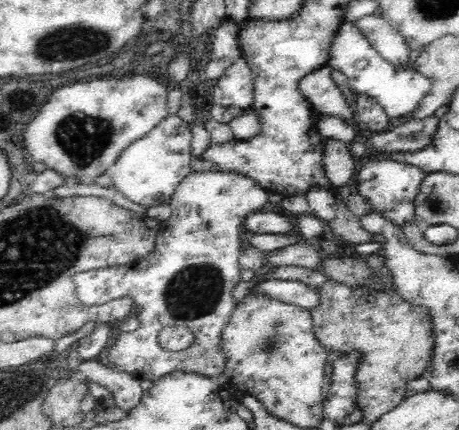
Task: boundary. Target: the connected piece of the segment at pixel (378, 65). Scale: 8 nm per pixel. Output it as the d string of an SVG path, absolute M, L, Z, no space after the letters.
M345 21L339 34L333 38L329 67L347 75L346 84L359 94L371 96L379 106L383 106L389 118L401 118L417 108L417 104L431 92L431 79L406 66L397 66L381 57L371 41L359 31L357 23Z

